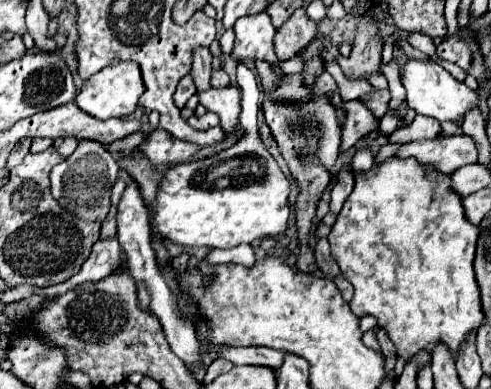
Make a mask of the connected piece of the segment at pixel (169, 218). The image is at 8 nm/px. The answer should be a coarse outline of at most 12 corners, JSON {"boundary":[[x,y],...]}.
{"boundary":[[237,63],[245,135],[163,173],[153,227],[231,249],[287,231],[291,185],[259,135]]}

